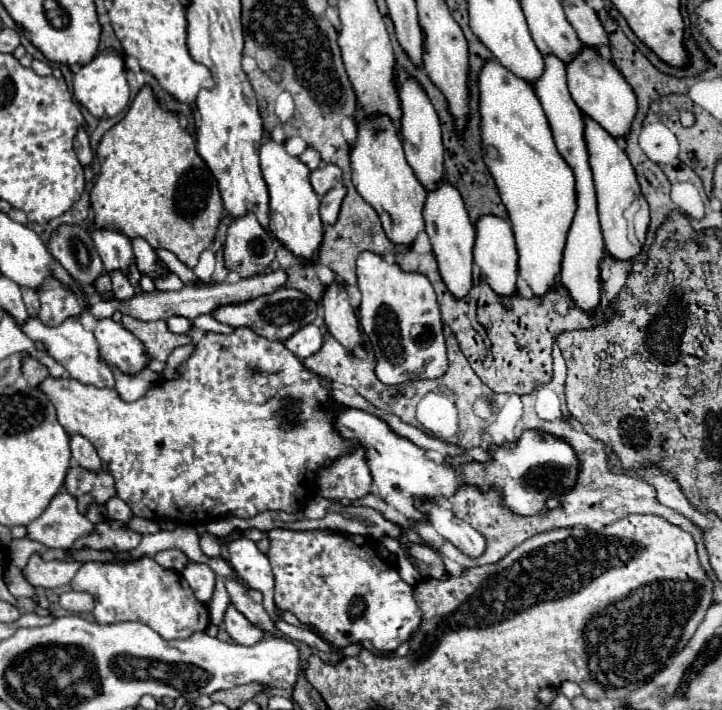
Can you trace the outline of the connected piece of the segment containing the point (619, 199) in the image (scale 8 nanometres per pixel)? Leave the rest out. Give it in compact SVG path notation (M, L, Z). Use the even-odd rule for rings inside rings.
M585 118L585 140L587 140L587 148L589 148L589 164L593 170L593 180L595 180L595 190L597 190L597 208L599 208L599 220L601 220L605 250L617 260L631 260L641 252L641 248L645 244L647 228L649 228L649 206L643 198L643 192L641 192L639 182L635 178L635 170L633 170L627 154L617 144L617 140L611 134L607 134L591 118ZM635 200L639 200L641 208L635 216L635 224L631 230L623 212Z

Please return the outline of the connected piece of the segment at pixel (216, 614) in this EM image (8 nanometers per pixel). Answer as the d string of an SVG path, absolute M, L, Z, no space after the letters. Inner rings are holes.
M217 580L215 584L215 594L213 594L213 600L209 604L209 616L211 616L211 622L213 624L221 624L223 622L223 612L229 604L229 596L227 596L227 590L225 590L225 584L221 580Z

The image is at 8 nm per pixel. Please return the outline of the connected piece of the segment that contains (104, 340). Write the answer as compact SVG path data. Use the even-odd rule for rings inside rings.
M111 318L99 320L93 334L105 362L111 366L119 366L127 374L139 372L151 362L141 340Z

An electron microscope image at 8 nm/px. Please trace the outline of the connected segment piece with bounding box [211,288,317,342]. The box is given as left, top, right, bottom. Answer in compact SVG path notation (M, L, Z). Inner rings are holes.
M281 288L281 290L275 290L273 294L263 294L261 298L253 298L253 302L217 306L217 310L213 310L211 316L215 320L219 320L223 324L229 324L229 326L235 326L235 328L239 328L239 326L251 328L255 334L259 334L259 336L263 336L267 340L283 342L293 332L297 332L299 328L311 324L317 318L317 306L309 296L305 296L299 290ZM295 308L297 308L297 312L295 312Z

